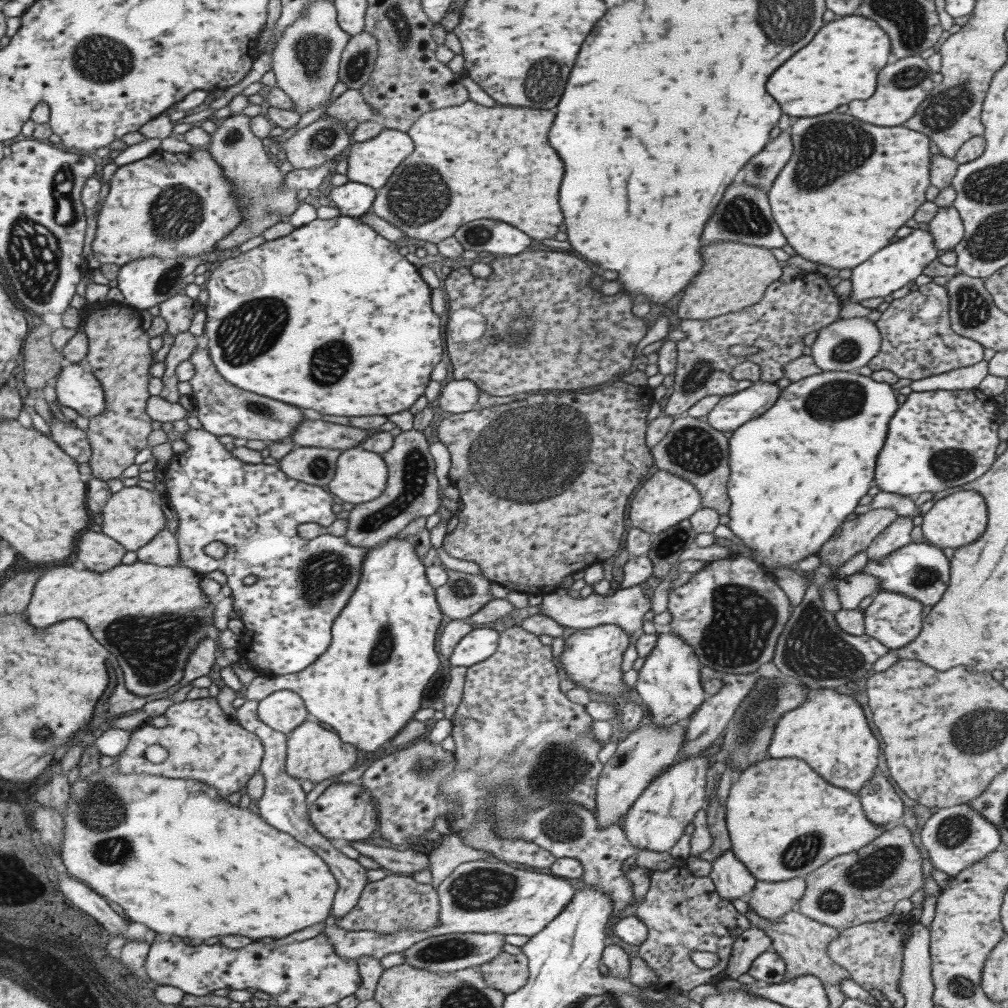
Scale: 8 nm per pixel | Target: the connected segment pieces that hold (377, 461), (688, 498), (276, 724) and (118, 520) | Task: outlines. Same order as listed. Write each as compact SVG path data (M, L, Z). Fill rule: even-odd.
M358 446L340 452L327 490L349 504L368 503L383 492L387 475L382 456Z
M664 470L651 472L651 474L642 481L639 490L633 494L627 518L629 526L638 528L643 532L657 534L663 532L666 528L671 528L679 522L689 519L698 509L700 509L699 490L686 480L669 474Z
M287 689L269 693L258 702L256 711L263 724L284 735L301 724L307 713L301 697Z
M123 487L117 492L111 493L110 498L101 508L101 532L118 542L126 551L135 552L141 546L145 546L152 538L161 532L164 527L164 515L161 511L160 494L153 489L149 491L138 487Z

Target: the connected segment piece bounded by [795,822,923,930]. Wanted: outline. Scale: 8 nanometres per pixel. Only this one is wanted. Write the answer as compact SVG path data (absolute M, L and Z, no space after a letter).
M898 822L864 847L835 856L806 875L806 890L795 909L810 920L837 930L879 921L892 913L897 901L909 899L923 886L922 859L909 829Z

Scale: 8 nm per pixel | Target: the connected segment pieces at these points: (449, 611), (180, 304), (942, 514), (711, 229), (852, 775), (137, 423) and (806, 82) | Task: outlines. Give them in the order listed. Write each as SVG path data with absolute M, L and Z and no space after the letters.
M446 570L447 580L445 584L434 589L434 597L440 611L451 620L463 620L475 614L484 604L487 604L493 596L489 591L491 582L481 575L467 574L463 572Z
M182 292L160 302L157 308L159 308L159 316L166 322L166 333L173 336L186 334L197 306L196 300Z
M960 490L934 502L928 512L921 515L922 536L930 545L957 549L971 544L982 535L986 526L986 505L983 497L974 490Z
M729 184L721 196L721 202L714 208L715 212L703 226L701 232L701 248L714 242L728 240L739 244L750 244L761 248L781 248L786 244L785 237L773 220L768 196L759 187L745 184Z
M817 688L807 692L807 700L797 708L785 712L775 722L771 744L767 748L767 756L771 758L798 758L804 760L825 782L833 786L848 790L853 794L860 791L860 787L872 778L877 769L877 740L873 737L869 726L863 717L859 702L847 695L835 692L833 688Z
M104 302L101 305L86 307L83 316L82 331L85 333L88 346L85 360L104 394L103 412L88 420L86 434L91 445L88 463L91 474L106 482L106 480L120 477L121 471L133 464L133 456L147 448L147 436L152 431L151 419L145 414L145 402L149 398L147 384L148 366L151 359L148 343L150 337L140 328L139 311L129 306L111 306Z
M843 16L827 22L805 48L797 50L769 76L765 90L787 116L819 116L849 100L865 100L875 90L875 76L889 56L887 34L864 16Z

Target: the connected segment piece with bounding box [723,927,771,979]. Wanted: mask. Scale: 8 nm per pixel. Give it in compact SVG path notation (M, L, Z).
M753 927L744 930L733 941L731 954L725 967L725 978L736 979L748 971L751 961L767 949L771 949L769 936Z

